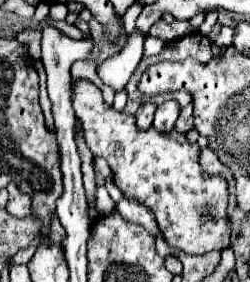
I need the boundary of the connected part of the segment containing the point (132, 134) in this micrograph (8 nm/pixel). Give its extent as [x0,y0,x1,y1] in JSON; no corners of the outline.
[72,79,228,255]

